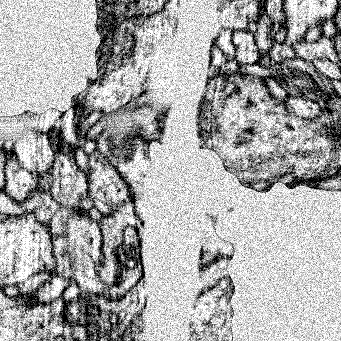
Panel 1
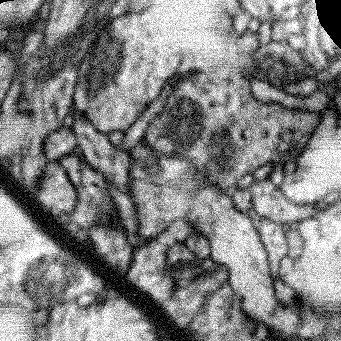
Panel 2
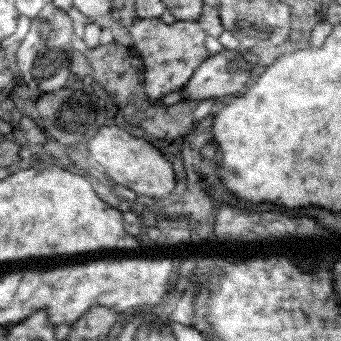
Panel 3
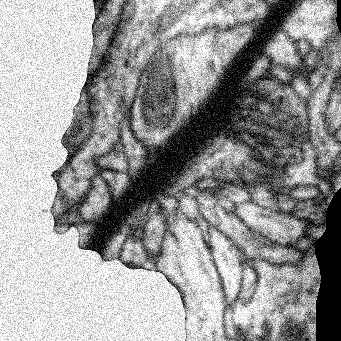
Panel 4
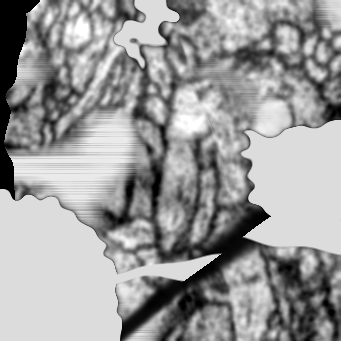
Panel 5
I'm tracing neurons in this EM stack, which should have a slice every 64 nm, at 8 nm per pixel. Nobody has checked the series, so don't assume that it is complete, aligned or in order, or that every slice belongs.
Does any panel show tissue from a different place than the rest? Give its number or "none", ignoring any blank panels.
3

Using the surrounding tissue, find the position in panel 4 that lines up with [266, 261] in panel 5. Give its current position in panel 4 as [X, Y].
[230, 328]

